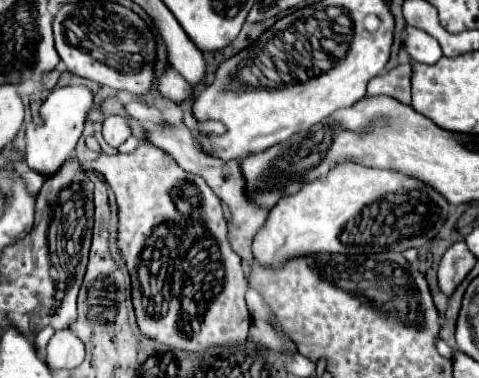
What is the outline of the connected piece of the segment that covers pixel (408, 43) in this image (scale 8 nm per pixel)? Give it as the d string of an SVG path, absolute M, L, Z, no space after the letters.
M405 26L405 33L403 49L410 56L418 58L424 64L434 64L442 58L442 50L440 50L440 44L436 38L428 36L424 30L418 30L412 26Z

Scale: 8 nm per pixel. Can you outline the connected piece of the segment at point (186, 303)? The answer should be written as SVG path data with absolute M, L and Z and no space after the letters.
M140 142L138 148L130 154L114 154L114 156L100 156L94 162L81 163L82 170L96 170L100 172L106 182L110 184L114 196L116 196L116 204L118 204L118 234L116 234L116 244L118 244L118 252L120 258L124 260L130 280L132 280L132 304L134 304L134 312L136 312L136 322L138 322L138 332L150 340L156 340L160 344L166 344L170 348L178 348L184 352L204 352L210 350L212 346L226 346L226 344L242 344L246 342L246 334L248 334L248 326L250 326L250 312L246 308L244 302L244 294L248 290L248 284L244 280L242 268L240 268L240 256L232 250L230 242L228 242L228 226L226 220L222 216L222 208L220 208L220 198L212 192L210 186L206 186L206 182L202 178L198 178L196 174L188 174L184 172L176 160L166 154L164 150Z

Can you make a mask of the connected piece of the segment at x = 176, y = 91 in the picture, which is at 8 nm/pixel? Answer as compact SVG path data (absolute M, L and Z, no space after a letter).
M168 68L162 78L158 78L158 90L162 96L174 100L180 106L184 106L188 100L194 98L192 86L184 78L180 78L180 74L176 74L176 70L172 68Z

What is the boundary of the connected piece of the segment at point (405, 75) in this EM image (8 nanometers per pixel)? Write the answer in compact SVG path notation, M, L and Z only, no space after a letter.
M398 64L390 72L372 78L366 96L390 96L400 100L402 104L410 104L410 74L410 64Z

